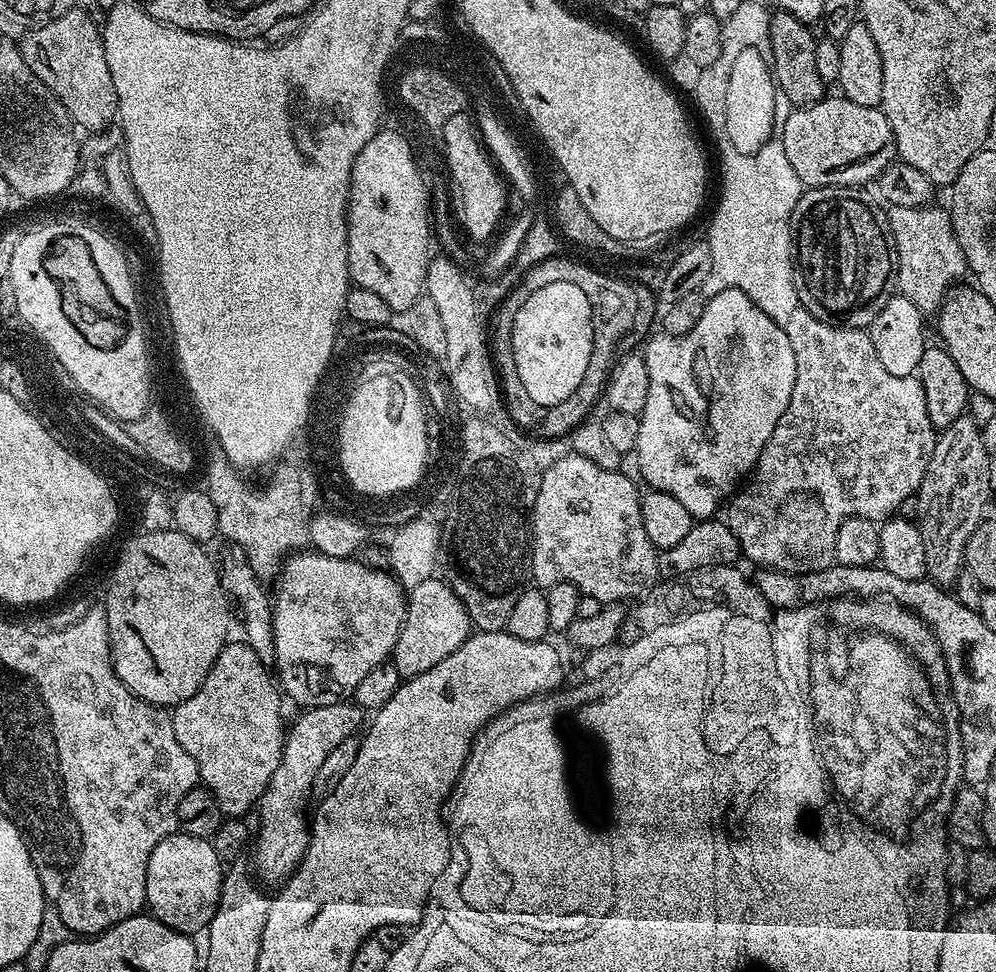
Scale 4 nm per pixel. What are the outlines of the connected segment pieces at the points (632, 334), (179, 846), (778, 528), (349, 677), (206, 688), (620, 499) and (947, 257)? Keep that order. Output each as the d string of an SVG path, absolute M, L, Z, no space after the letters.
M560 263L546 266L542 264L530 273L537 286L556 281L576 280L574 286L578 286L582 289L582 294L586 294L592 311L594 346L590 350L590 362L586 365L586 374L582 377L582 382L578 382L574 394L570 394L566 402L558 402L556 407L547 409L543 422L538 425L539 431L544 431L546 439L560 440L563 436L564 439L571 437L572 431L591 417L588 415L595 410L596 403L601 403L604 388L608 385L610 374L621 356L639 349L645 343L649 333L653 331L651 330L652 319L654 321L657 319L658 306L642 306L640 292L636 290L636 285L630 288L630 282L608 280L603 276L596 276L594 272L588 272L588 269L576 268L575 265Z
M179 830L162 838L162 842L154 846L146 870L146 904L151 915L176 932L203 933L216 913L224 873L211 839Z
M802 307L796 308L794 314L790 314L790 318L782 327L790 338L790 346L794 346L794 362L796 363L794 394L790 394L790 406L786 406L786 414L778 418L778 426L774 426L774 434L770 434L770 442L766 442L750 479L727 501L726 523L730 526L730 530L734 530L745 561L748 559L752 564L760 564L756 566L761 569L773 572L793 574L822 572L825 568L833 567L836 558L834 538L842 520L857 516L883 522L898 513L899 507L906 498L915 496L920 491L920 483L926 474L926 466L930 466L930 458L934 454L938 429L930 422L930 414L926 414L926 394L922 390L922 382L915 375L890 374L890 370L882 366L877 352L874 351L872 337L865 329L828 324L825 320L814 318L814 314L810 314Z
M315 550L297 551L284 561L275 577L272 621L274 622L275 671L283 695L301 709L317 708L355 697L358 682L391 657L404 625L406 592L395 576L371 572L364 564L323 556Z
M239 643L225 644L210 674L206 674L206 682L202 682L202 686L198 686L198 690L190 694L186 702L171 709L174 738L178 738L182 750L194 758L203 787L212 793L213 798L220 803L221 813L228 818L247 817L247 812L259 805L261 794L266 790L270 778L274 778L274 770L278 770L286 735L286 720L284 724L284 716L280 713L282 692L269 665L260 661L248 643Z
M575 454L567 455L568 456L558 457L549 468L547 465L540 473L538 498L532 507L532 542L530 545L531 579L545 590L558 582L570 582L573 586L580 589L583 595L589 596L590 598L598 598L601 606L605 604L629 602L628 600L632 599L632 601L635 601L637 598L643 597L649 589L655 587L658 583L658 577L661 575L658 549L650 542L650 537L646 534L646 530L642 530L642 510L640 509L641 489L636 489L637 481L635 479L632 481L631 478L624 473L624 470L602 470L602 466L590 462L585 456Z
M891 206L886 215L886 228L894 245L895 287L897 284L899 295L910 298L925 314L939 313L944 297L968 272L968 260L962 254L962 246L958 246L951 215L936 207Z

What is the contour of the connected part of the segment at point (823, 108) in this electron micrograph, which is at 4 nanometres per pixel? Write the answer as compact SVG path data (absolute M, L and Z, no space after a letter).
M843 96L822 100L793 109L783 126L783 149L786 158L805 187L863 187L873 183L895 155L895 144L890 124L880 108L859 106Z

